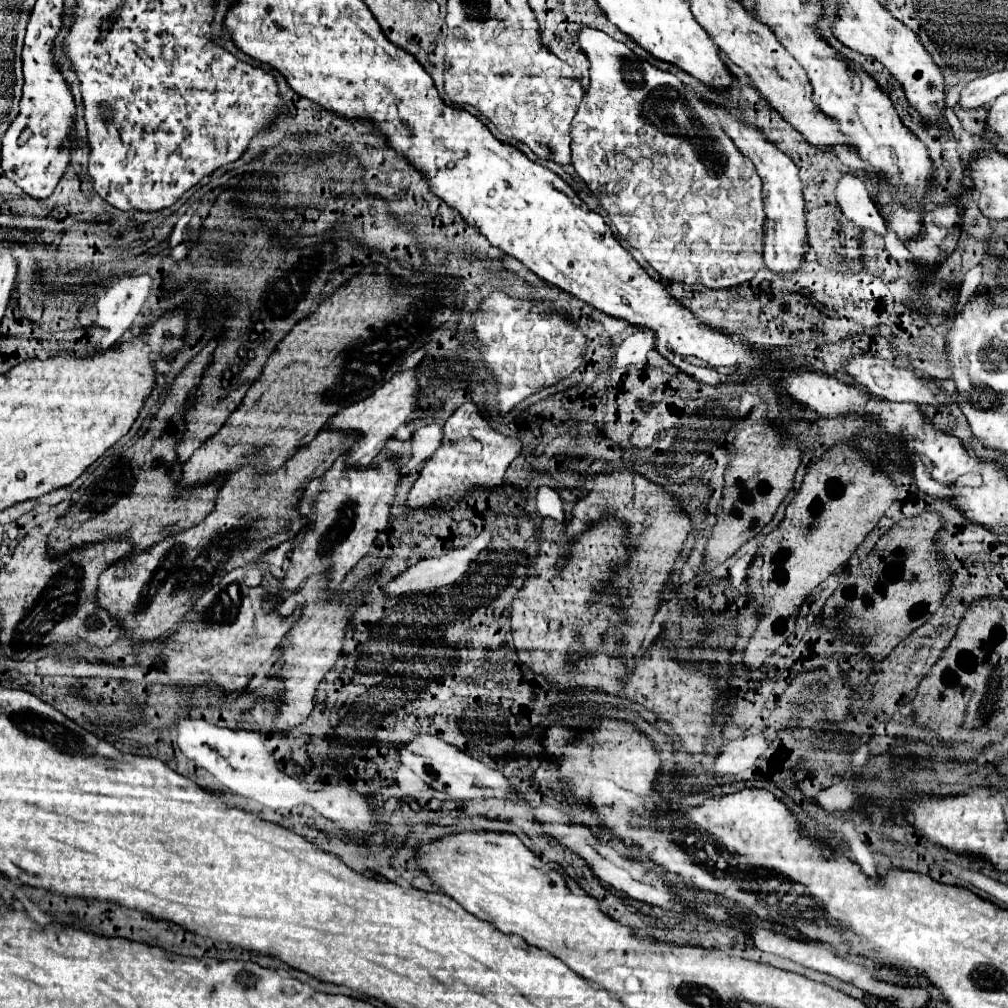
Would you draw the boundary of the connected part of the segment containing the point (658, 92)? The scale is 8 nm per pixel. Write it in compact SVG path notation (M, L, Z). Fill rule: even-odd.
M585 27L579 31L579 45L583 55L589 61L589 87L579 105L579 111L571 123L571 165L577 175L587 183L591 193L599 199L605 209L611 225L619 231L619 235L635 249L643 253L647 263L663 275L667 281L679 281L687 285L703 285L709 289L729 289L737 287L755 277L755 273L763 267L763 201L761 201L761 181L751 165L751 159L739 153L737 145L723 133L723 129L709 121L703 113L703 105L695 105L695 93L689 91L673 73L655 67L653 63L637 57L625 43L615 41L607 33Z

